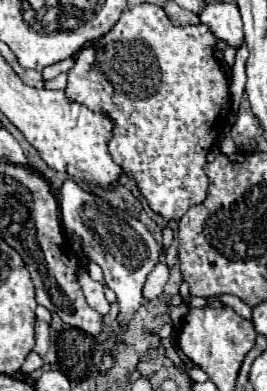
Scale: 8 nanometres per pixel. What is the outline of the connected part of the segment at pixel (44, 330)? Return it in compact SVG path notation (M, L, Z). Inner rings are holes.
M36 321L36 347L34 347L34 351L36 351L40 357L44 357L50 344L50 325L48 323L42 323L42 321Z

